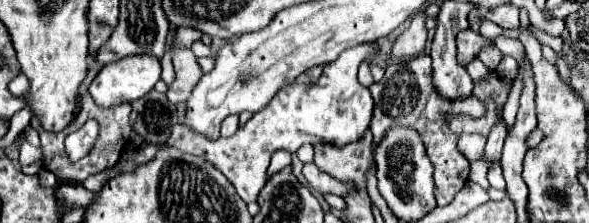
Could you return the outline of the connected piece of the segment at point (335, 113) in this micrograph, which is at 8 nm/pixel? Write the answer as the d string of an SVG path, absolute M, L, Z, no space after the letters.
M363 43L359 47L347 49L343 51L343 55L339 55L339 59L323 67L323 73L315 83L307 83L307 85L291 83L291 87L283 87L283 91L279 91L279 95L275 95L275 99L271 99L271 103L263 111L253 113L247 125L239 127L239 131L233 137L219 137L217 141L209 141L207 137L199 133L195 135L195 131L187 129L185 125L175 125L165 143L161 145L143 143L137 149L137 153L129 157L121 167L114 166L109 171L106 169L85 179L83 187L91 191L101 191L107 182L117 175L135 171L135 167L141 167L143 163L149 163L151 159L155 159L159 149L175 147L183 153L191 153L213 163L235 185L239 197L245 203L255 203L259 191L267 183L265 171L267 171L269 159L277 149L295 153L303 143L311 143L311 145L333 143L333 145L343 147L347 143L357 141L363 135L363 131L369 127L369 121L371 121L373 97L369 89L357 81L357 67L361 61L369 57L371 51L375 51L373 43Z

